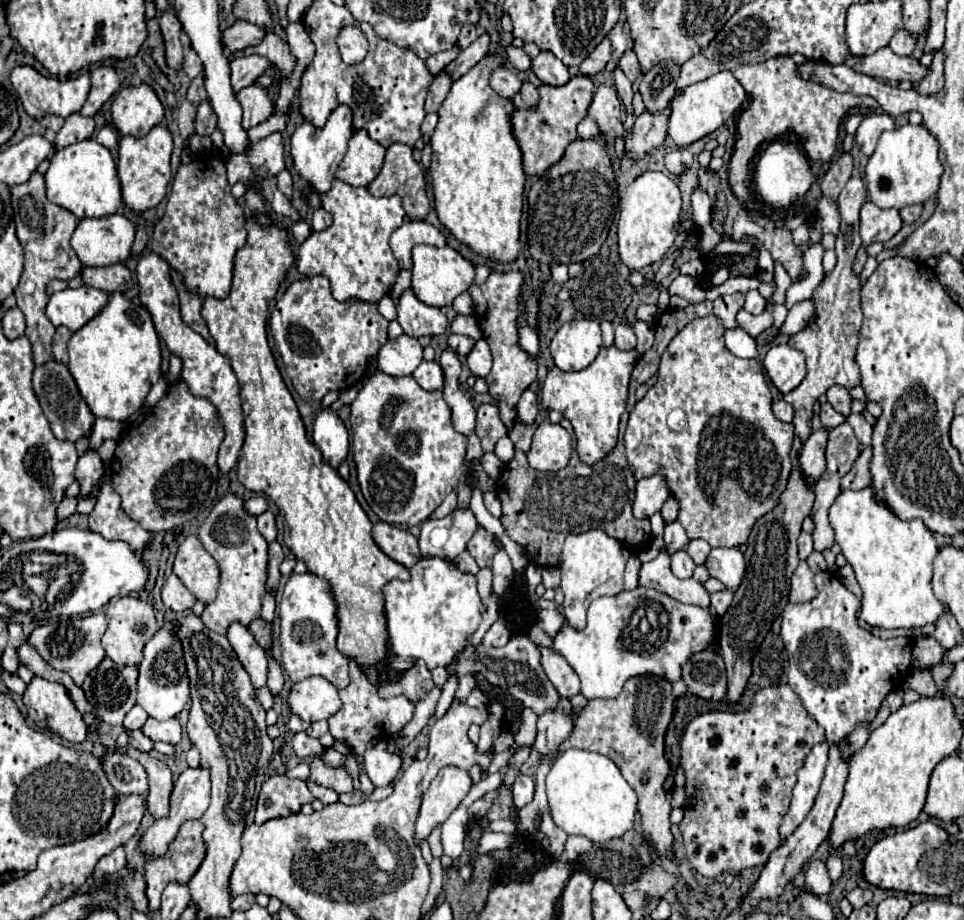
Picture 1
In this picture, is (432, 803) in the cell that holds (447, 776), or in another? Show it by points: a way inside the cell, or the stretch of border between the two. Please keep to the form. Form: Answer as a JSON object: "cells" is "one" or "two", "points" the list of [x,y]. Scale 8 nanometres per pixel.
{"cells":"one","points":[[447,792]]}

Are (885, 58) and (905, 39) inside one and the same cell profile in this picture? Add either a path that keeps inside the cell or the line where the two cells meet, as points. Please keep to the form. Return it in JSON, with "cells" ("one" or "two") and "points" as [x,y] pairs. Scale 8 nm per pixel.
{"cells":"two","points":[[889,46],[894,50],[894,53],[897,53],[898,55],[911,56]]}

